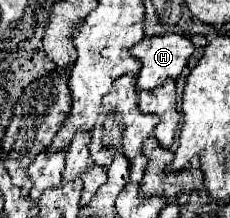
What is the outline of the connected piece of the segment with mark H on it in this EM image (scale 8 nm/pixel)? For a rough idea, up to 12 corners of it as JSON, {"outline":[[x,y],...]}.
{"outline":[[184,35],[144,37],[132,55],[142,61],[138,89],[176,79],[194,45]]}

